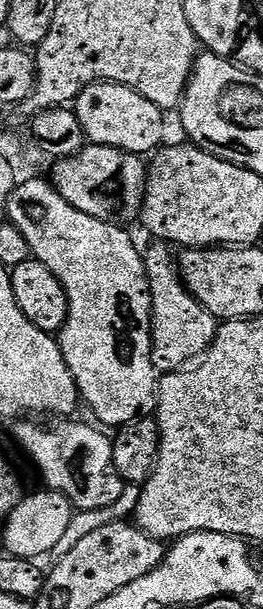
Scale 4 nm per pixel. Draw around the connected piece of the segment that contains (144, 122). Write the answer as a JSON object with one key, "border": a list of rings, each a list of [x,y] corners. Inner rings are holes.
{"border":[[[98,81],[90,85],[73,102],[72,108],[78,114],[82,129],[95,145],[107,145],[129,153],[150,155],[163,144],[162,132],[166,129],[163,110],[156,107],[144,95],[127,85],[111,81]]]}

